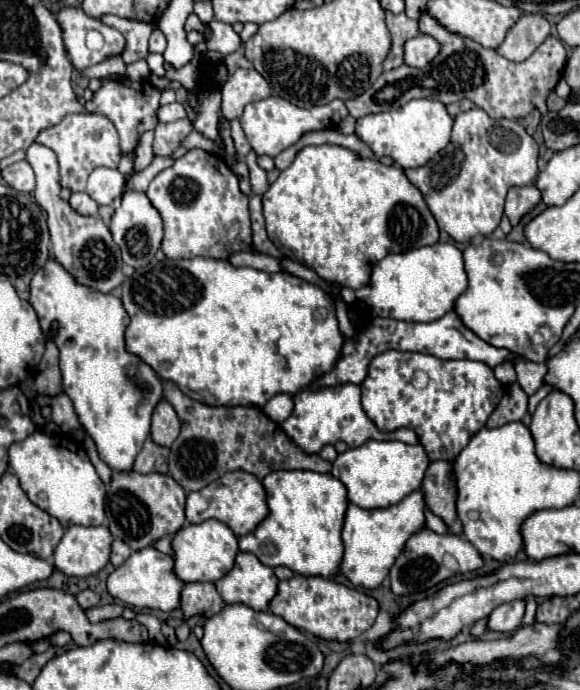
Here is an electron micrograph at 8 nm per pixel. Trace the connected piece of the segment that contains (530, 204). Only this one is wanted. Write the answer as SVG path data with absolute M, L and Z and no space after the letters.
M535 184L511 188L505 202L505 214L509 216L511 224L517 224L529 210L537 206L539 200L541 200L541 192L537 190Z

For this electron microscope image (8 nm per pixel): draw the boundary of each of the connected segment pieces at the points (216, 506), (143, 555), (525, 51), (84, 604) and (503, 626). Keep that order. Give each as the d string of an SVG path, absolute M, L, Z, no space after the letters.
M237 470L237 472L227 472L221 480L209 484L199 492L191 492L187 496L185 514L189 524L201 524L209 518L215 518L227 524L237 536L245 536L253 532L253 528L257 528L261 520L265 520L265 516L269 514L269 506L265 500L265 488L261 488L261 480L249 472Z
M153 546L133 552L127 558L127 562L123 566L115 568L115 572L107 580L109 594L119 598L121 602L135 606L135 608L149 608L163 612L173 612L175 608L179 608L183 586L185 586L185 582L179 580L177 574L173 572L173 556L163 554Z
M541 13L523 14L509 30L505 42L497 48L497 52L507 60L523 62L549 36L549 28L549 22Z
M83 590L83 592L77 594L77 602L79 602L79 606L81 606L83 610L93 608L93 606L97 606L97 602L99 602L99 594L95 594L93 590Z
M513 600L513 602L497 606L489 614L489 630L497 630L497 632L517 630L525 614L525 604L527 604L525 600Z

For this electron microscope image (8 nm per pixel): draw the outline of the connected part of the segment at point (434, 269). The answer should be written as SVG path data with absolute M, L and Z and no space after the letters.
M437 242L433 246L423 246L403 254L387 254L381 262L373 264L373 274L367 286L359 290L341 288L341 296L347 302L347 306L367 316L387 316L387 318L409 320L409 322L429 322L429 320L439 320L441 316L445 316L445 312L453 310L455 300L465 290L467 290L467 274L463 268L463 252L453 244Z

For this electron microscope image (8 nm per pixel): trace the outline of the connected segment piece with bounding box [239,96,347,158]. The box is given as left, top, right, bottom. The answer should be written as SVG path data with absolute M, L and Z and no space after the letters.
M269 96L265 100L257 100L245 106L241 120L243 132L251 144L251 148L257 152L257 156L271 156L275 158L279 152L285 148L293 146L303 134L313 132L313 130L325 130L325 128L335 128L343 118L347 116L345 102L333 100L325 106L313 106L313 108L299 108L285 98L279 96Z

